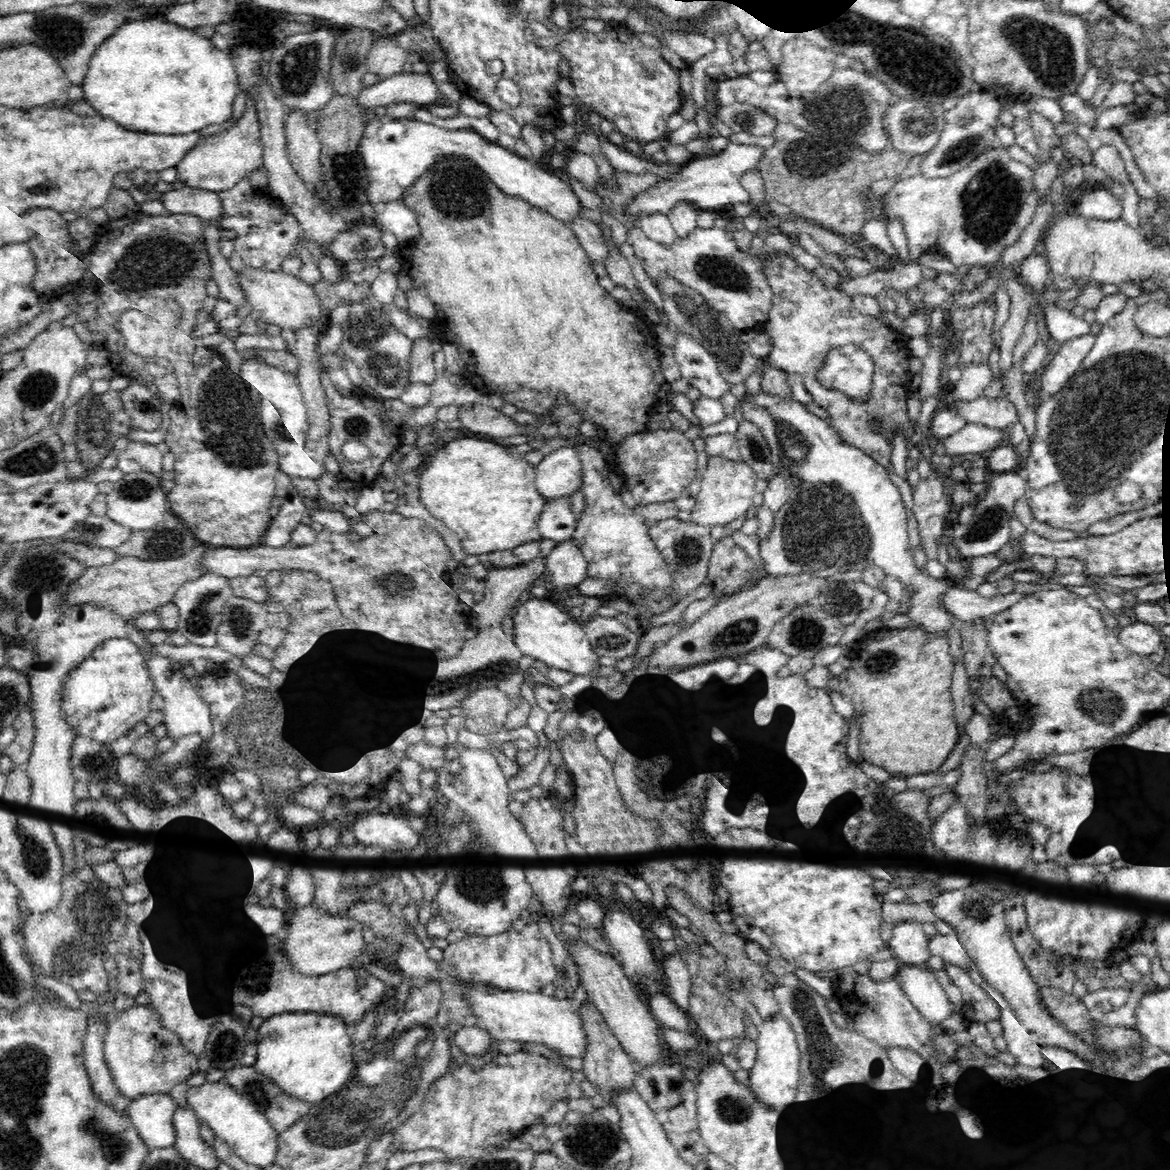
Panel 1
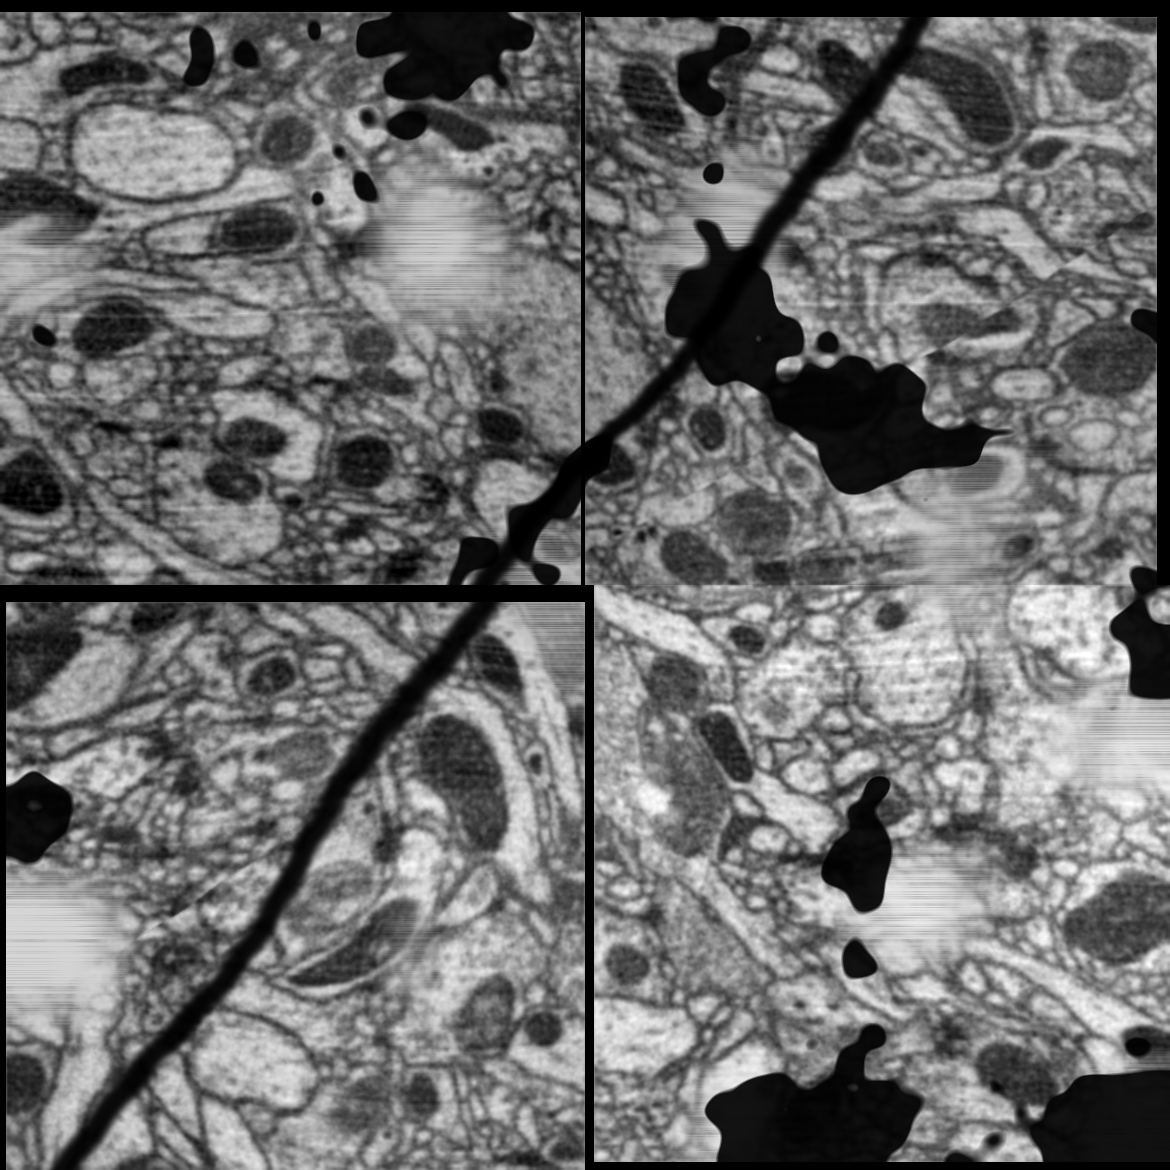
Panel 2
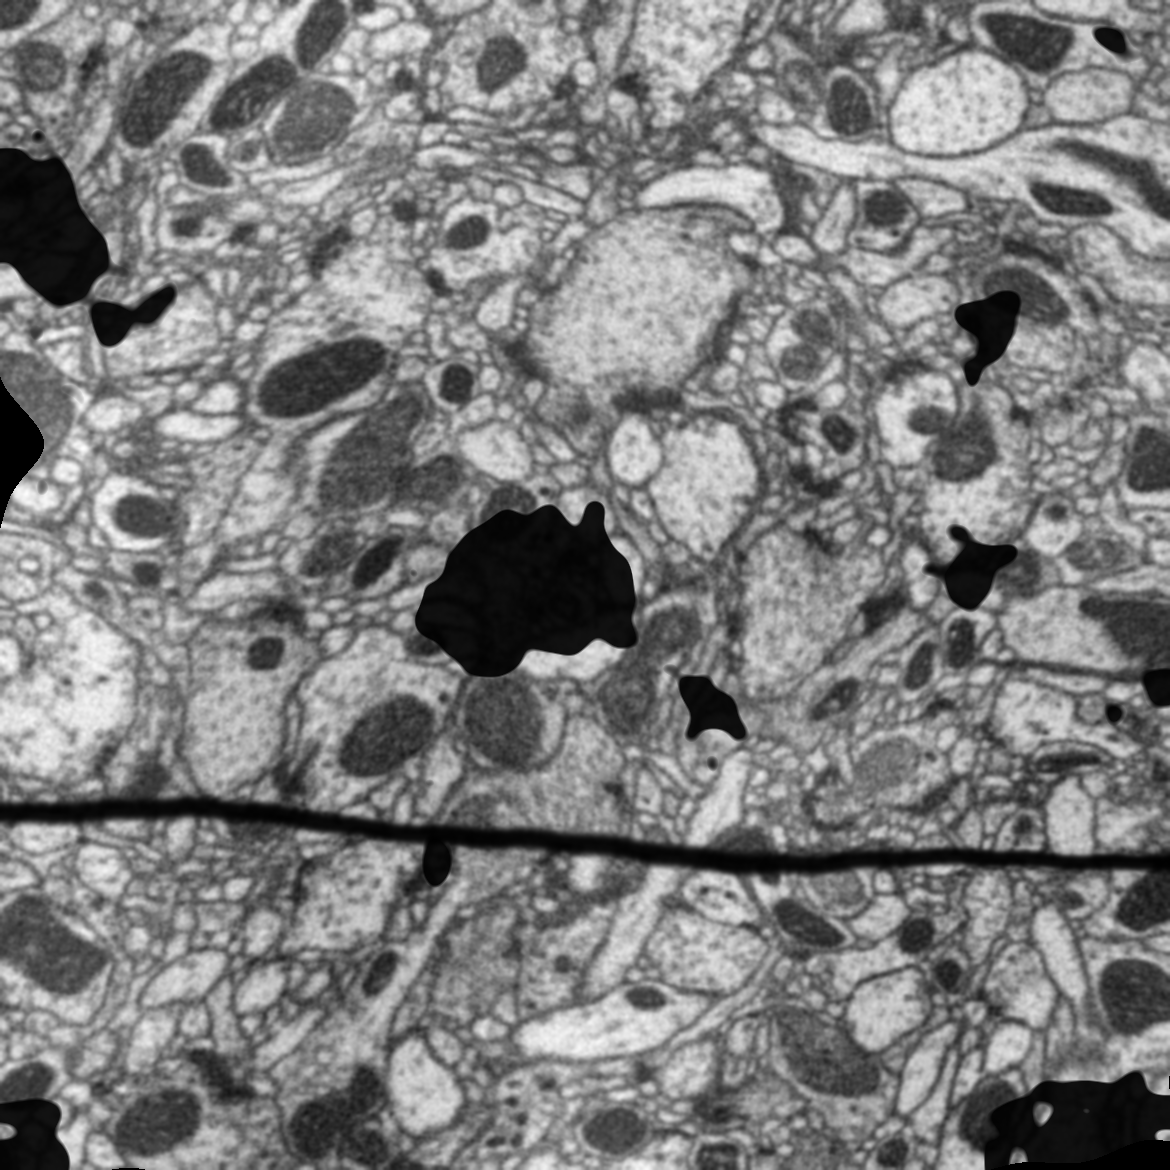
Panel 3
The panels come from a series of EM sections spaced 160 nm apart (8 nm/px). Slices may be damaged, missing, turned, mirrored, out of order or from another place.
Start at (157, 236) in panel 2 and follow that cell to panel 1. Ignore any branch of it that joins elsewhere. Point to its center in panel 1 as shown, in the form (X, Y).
(221, 162)

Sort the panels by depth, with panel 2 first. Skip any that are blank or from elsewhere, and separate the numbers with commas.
2, 3, 1

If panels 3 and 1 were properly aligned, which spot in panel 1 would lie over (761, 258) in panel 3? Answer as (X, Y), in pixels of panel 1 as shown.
(407, 248)

